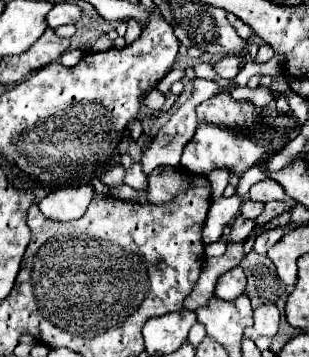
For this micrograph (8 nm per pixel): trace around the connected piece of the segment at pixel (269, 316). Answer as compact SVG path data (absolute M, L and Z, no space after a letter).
M262 305L254 309L254 325L244 331L244 337L256 341L262 335L274 337L278 333L278 321L280 321L280 311L276 305Z

